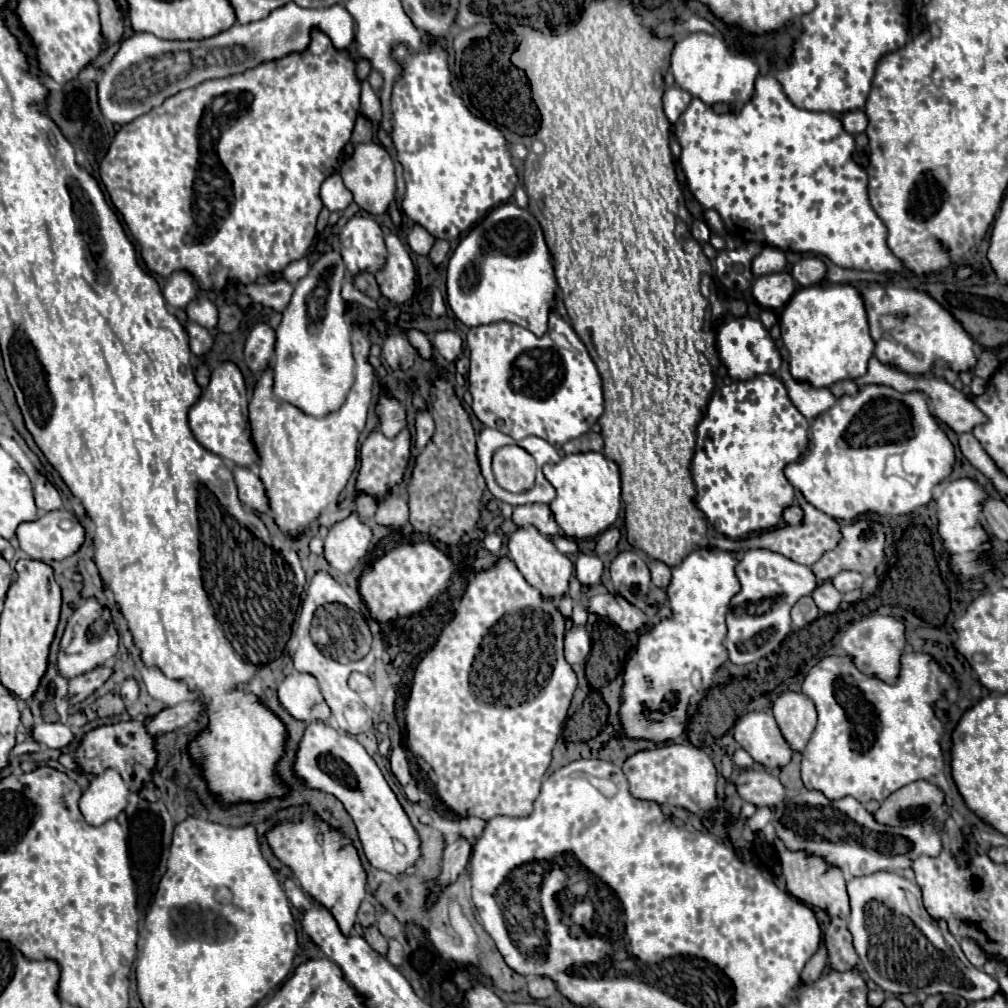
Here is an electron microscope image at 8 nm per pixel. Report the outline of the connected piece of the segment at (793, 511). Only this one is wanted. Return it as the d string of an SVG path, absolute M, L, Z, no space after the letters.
M794 504L794 506L790 506L788 510L784 510L784 520L786 520L786 524L800 526L800 524L802 524L802 520L804 520L804 514L802 514L800 506L798 506L798 504Z

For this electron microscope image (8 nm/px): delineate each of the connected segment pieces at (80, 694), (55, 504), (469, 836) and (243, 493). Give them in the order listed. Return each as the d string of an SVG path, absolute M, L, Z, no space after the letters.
M98 666L86 674L80 674L76 676L72 682L70 682L70 694L74 694L74 702L80 702L84 698L88 698L96 688L100 688L110 676L112 676L114 668L112 666Z
M34 472L34 498L36 498L36 506L40 512L62 508L62 500L60 500L58 490L40 472Z
M462 818L460 820L460 836L464 840L468 840L470 844L474 844L476 838L480 838L482 830L484 830L484 820L480 820L480 818Z
M234 468L234 480L238 486L240 500L256 512L268 512L268 494L258 474L252 468Z

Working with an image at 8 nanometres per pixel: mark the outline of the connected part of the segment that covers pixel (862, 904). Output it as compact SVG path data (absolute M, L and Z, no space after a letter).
M874 872L868 876L848 880L848 896L850 896L850 916L848 916L848 930L854 936L854 948L860 956L866 976L880 986L884 992L890 994L958 994L968 1002L974 1000L988 1000L996 992L1000 992L1000 984L986 972L974 968L960 950L958 940L948 932L946 922L936 922L928 916L922 906L920 888L898 876L896 872Z

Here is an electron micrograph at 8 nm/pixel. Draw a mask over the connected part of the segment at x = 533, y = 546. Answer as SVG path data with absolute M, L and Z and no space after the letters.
M522 526L510 536L508 548L510 548L510 558L516 562L518 570L526 578L526 582L530 586L534 586L536 590L540 590L544 594L544 598L556 600L560 594L568 592L568 580L574 572L574 564L570 562L570 558L566 554L558 552L558 548L554 546L554 542L548 536L540 534L534 526Z

